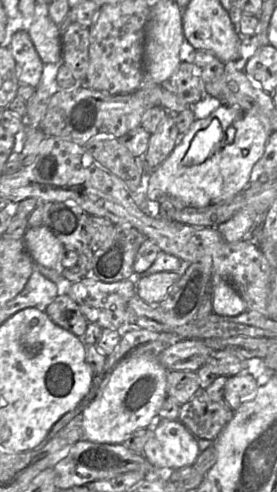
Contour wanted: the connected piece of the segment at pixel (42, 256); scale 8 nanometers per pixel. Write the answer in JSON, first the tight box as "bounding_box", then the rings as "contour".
{"bounding_box":[23,225,65,268],"contour":[[[45,225],[28,228],[23,238],[32,260],[44,267],[54,268],[62,261],[65,246]]]}

